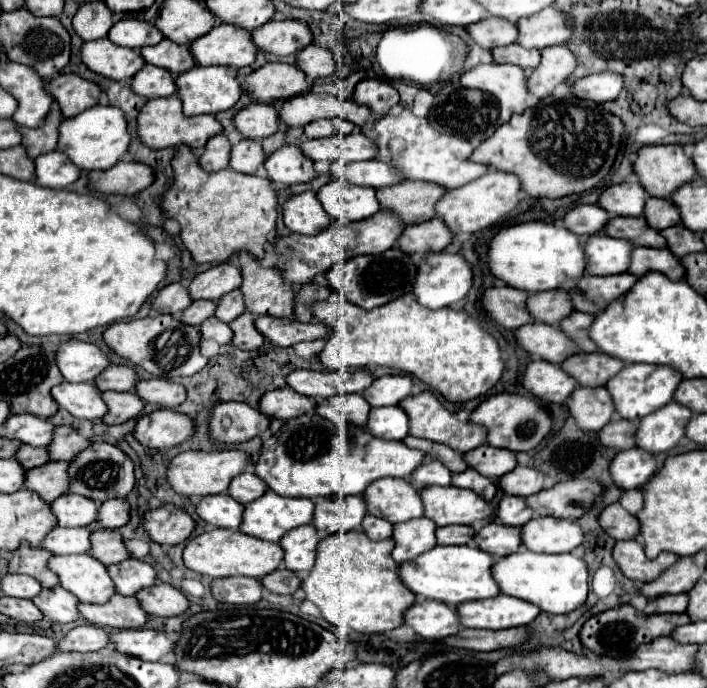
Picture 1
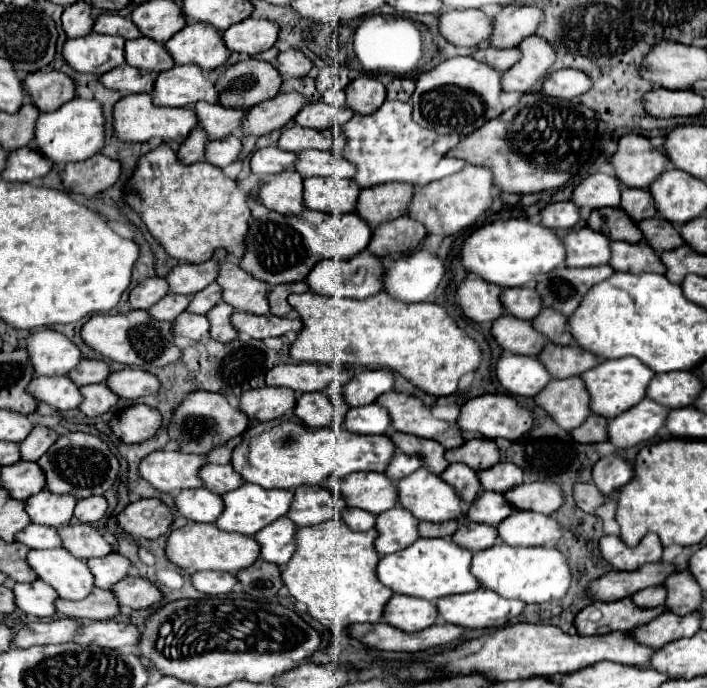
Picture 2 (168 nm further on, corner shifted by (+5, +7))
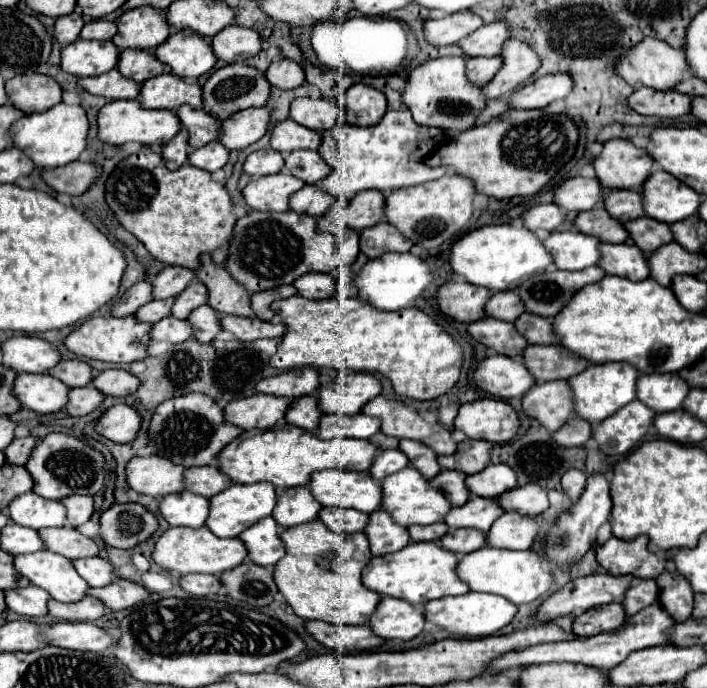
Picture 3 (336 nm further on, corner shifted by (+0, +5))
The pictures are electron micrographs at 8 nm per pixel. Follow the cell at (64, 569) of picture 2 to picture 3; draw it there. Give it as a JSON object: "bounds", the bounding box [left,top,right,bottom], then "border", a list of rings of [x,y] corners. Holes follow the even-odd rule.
{"bounds":[13,549,87,603],"border":[[[47,549],[17,555],[13,567],[23,573],[29,583],[45,589],[51,599],[61,603],[81,601],[87,591],[87,583],[79,577],[73,563],[61,555],[55,555]]]}

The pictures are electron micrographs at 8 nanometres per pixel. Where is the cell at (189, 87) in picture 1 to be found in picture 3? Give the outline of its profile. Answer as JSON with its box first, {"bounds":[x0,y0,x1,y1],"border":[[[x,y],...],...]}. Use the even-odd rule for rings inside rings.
{"bounds":[139,73,203,111],"border":[[[171,73],[143,81],[139,103],[145,109],[169,109],[169,111],[175,111],[185,103],[191,105],[193,109],[203,107],[201,87],[195,83],[183,81],[179,77],[173,77]]]}

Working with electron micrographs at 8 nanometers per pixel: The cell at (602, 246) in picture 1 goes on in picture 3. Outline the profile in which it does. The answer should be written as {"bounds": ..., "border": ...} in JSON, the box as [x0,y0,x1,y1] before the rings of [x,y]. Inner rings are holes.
{"bounds":[543,231,599,271],"border":[[[555,231],[543,241],[557,269],[579,271],[599,261],[599,239],[579,231]]]}

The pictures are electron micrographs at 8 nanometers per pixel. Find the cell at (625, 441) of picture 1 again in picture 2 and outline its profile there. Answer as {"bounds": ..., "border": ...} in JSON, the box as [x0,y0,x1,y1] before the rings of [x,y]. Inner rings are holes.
{"bounds":[570,415,608,443],"border":[[[590,415],[584,425],[570,431],[578,443],[600,443],[608,441],[608,419],[602,415]]]}

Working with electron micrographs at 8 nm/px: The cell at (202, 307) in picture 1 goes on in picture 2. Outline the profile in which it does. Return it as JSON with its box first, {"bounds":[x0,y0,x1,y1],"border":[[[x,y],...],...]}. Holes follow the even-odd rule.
{"bounds":[148,295,190,321],"border":[[[166,295],[164,299],[160,299],[160,303],[156,303],[154,307],[148,309],[152,319],[164,319],[164,321],[174,321],[180,313],[186,311],[186,307],[190,305],[190,297],[188,295]]]}

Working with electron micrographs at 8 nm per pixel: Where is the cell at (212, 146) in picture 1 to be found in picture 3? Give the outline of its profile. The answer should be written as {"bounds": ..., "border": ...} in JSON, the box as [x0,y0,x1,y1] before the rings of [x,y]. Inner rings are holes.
{"bounds":[161,129,191,169],"border":[[[181,129],[181,133],[177,133],[169,143],[161,147],[161,157],[169,169],[179,169],[183,163],[187,163],[187,157],[191,153],[187,139],[189,139],[187,129]]]}

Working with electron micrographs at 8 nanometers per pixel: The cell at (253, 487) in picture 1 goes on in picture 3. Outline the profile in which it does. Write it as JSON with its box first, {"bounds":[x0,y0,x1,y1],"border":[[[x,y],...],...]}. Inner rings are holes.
{"bounds":[183,465,231,497],"border":[[[207,465],[207,467],[191,467],[191,469],[185,469],[185,477],[183,477],[183,485],[185,485],[185,491],[191,491],[191,493],[197,493],[197,495],[203,495],[203,497],[213,497],[217,495],[219,491],[223,491],[231,481],[215,467]]]}

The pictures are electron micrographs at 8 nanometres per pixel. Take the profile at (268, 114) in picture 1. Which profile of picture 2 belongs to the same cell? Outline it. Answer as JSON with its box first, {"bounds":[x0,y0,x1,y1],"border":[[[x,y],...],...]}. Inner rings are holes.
{"bounds":[194,103,246,139],"border":[[[196,103],[194,111],[200,119],[200,125],[206,129],[208,139],[222,139],[230,133],[238,135],[242,129],[242,119],[246,117],[246,111],[212,105],[212,103]]]}

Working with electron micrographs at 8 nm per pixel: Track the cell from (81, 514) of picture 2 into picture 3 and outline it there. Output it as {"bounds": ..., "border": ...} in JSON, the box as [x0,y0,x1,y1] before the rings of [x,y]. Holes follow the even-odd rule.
{"bounds":[61,495,95,527],"border":[[[75,495],[75,497],[63,497],[61,501],[67,509],[67,521],[71,527],[83,525],[91,519],[95,507],[93,507],[93,497],[87,495]]]}

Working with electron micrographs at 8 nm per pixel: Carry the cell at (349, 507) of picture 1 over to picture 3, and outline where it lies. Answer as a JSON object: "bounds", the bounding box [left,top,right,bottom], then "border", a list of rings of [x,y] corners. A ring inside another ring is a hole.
{"bounds":[271,487,321,527],"border":[[[291,487],[277,491],[277,505],[271,513],[281,527],[293,527],[309,523],[319,517],[321,505],[313,499],[307,487]]]}

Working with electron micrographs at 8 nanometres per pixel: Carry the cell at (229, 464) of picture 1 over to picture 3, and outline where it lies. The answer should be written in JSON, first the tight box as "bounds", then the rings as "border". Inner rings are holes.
{"bounds":[127,455,183,497],"border":[[[151,455],[151,457],[133,457],[127,467],[127,485],[151,497],[165,497],[169,493],[183,491],[183,467],[167,461],[165,457]]]}

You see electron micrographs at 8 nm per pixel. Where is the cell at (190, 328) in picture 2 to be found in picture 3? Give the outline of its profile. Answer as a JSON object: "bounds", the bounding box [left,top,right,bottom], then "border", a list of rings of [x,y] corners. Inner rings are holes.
{"bounds":[151,317,193,343],"border":[[[163,317],[163,321],[157,321],[151,325],[151,339],[157,341],[169,341],[169,343],[181,343],[193,337],[193,329],[187,321],[171,317]]]}

